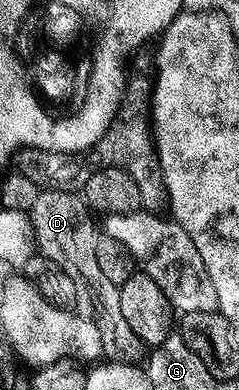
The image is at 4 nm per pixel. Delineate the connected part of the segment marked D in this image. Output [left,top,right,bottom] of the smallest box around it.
[28,190,147,363]

